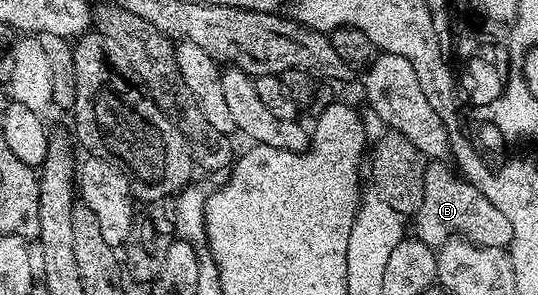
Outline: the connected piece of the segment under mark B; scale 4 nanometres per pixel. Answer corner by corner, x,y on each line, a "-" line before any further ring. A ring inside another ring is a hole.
429,162
422,178
422,206
414,214
416,220
415,239
421,240
430,249
438,250
453,238
469,240
479,248
507,249
512,242
510,218
455,171
453,173
444,162

